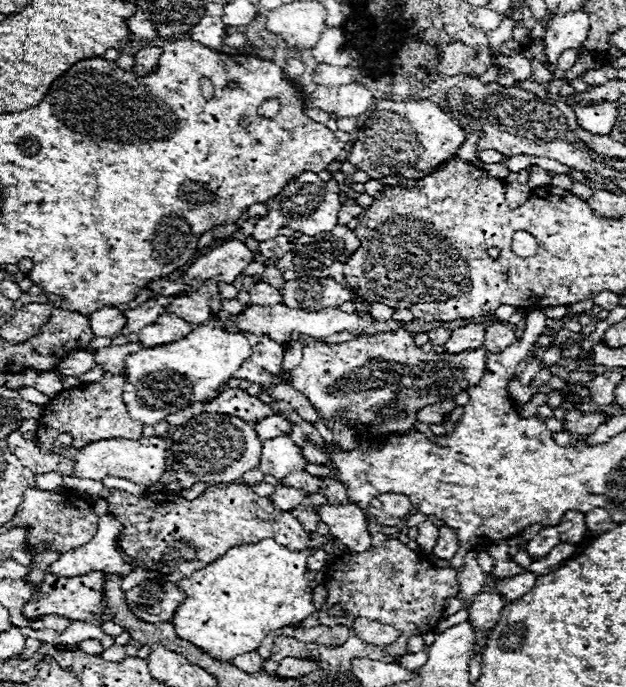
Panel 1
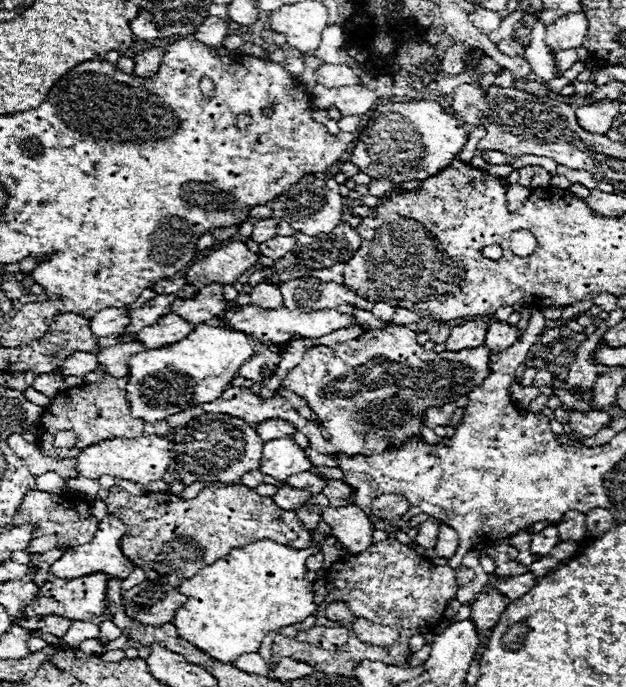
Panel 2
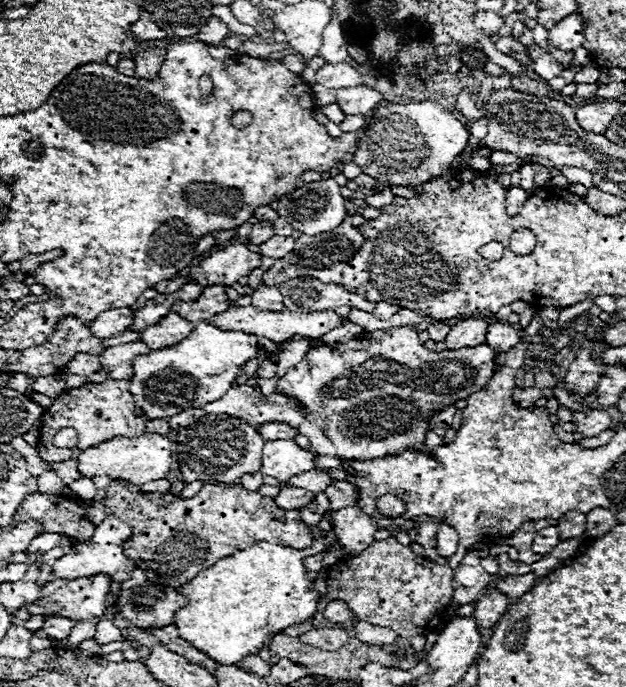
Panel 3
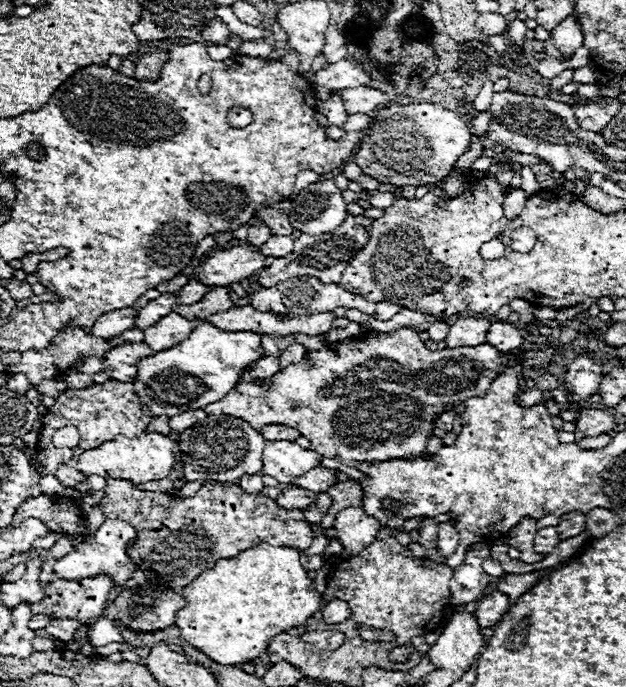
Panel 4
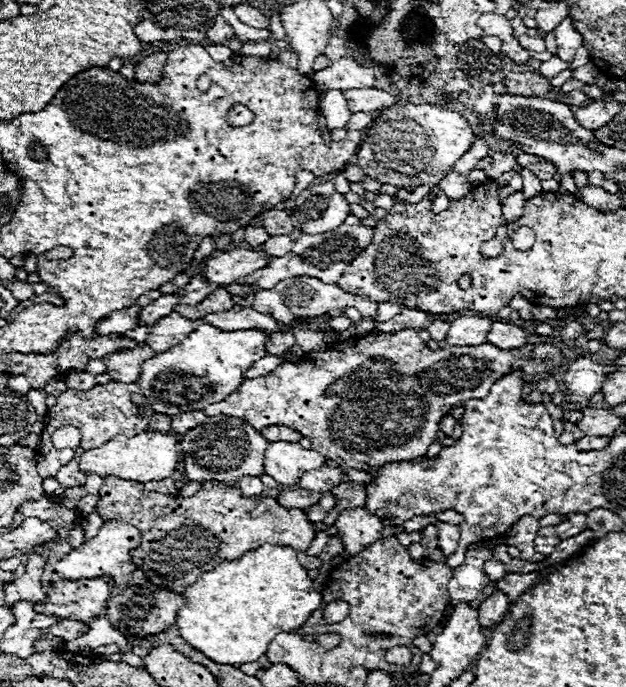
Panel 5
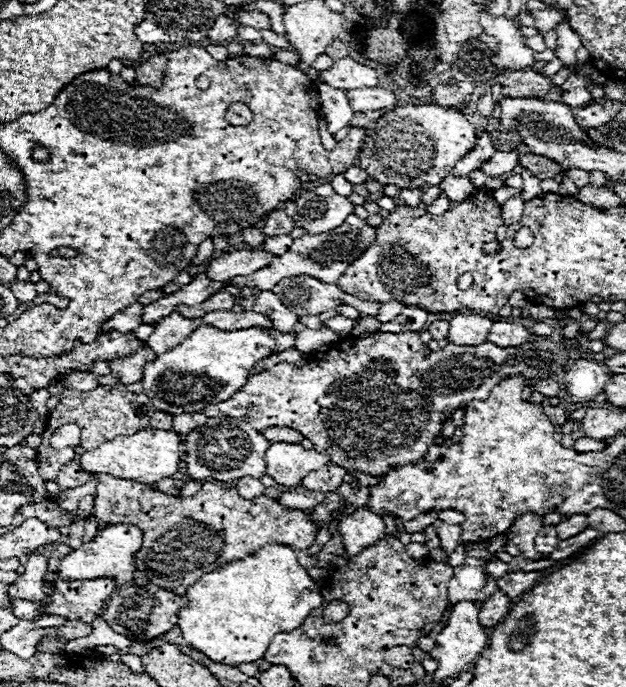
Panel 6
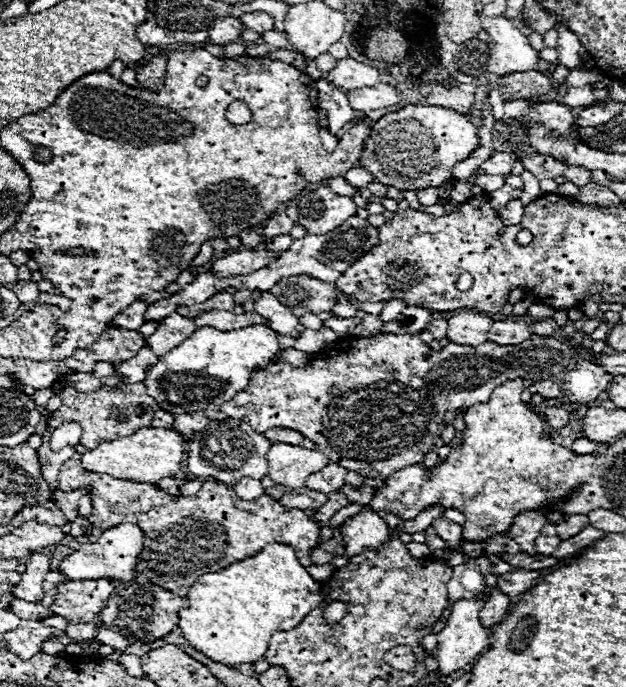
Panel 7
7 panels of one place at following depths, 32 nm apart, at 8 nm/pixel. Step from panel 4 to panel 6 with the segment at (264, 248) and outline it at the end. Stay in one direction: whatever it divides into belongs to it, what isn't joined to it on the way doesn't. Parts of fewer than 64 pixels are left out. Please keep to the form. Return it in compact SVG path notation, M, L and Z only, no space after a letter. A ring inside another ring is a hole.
M286 234L266 238L266 242L264 242L264 250L266 250L266 252L270 252L270 254L276 254L276 256L280 256L280 254L288 252L288 248L290 248L290 246L292 246L292 238L290 238L290 236L286 236Z

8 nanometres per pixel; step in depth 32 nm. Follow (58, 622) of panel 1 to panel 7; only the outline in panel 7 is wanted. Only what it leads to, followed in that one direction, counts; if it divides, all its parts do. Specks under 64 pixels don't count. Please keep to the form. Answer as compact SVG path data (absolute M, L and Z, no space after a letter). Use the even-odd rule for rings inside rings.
M92 622L92 624L68 624L68 628L64 630L64 634L68 638L74 638L74 640L92 640L98 632L98 624Z

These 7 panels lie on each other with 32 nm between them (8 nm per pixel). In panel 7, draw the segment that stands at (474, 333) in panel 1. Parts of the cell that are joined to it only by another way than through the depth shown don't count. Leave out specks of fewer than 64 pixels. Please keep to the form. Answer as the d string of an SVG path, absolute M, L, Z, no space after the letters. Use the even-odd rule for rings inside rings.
M458 312L448 318L448 340L466 346L478 346L488 340L492 318L478 312Z

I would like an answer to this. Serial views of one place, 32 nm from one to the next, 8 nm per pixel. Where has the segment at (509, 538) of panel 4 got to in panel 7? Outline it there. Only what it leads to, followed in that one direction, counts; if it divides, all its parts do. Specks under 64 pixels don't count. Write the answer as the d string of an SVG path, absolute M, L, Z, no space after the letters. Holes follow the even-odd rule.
M524 510L514 518L514 524L508 530L508 536L520 544L520 550L526 554L536 554L534 540L538 538L542 526L546 524L546 516L538 510Z

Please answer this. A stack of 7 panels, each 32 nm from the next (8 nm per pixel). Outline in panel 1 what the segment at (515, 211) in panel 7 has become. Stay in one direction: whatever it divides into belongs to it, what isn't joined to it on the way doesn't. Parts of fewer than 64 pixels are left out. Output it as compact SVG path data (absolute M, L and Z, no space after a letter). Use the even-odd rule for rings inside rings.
M518 182L506 184L504 188L506 188L506 204L510 206L510 210L520 208L520 206L530 198L530 192L532 192L528 186L518 184Z

